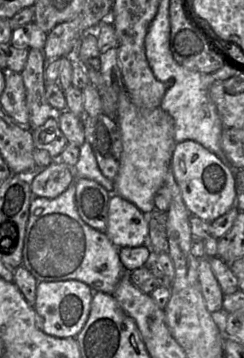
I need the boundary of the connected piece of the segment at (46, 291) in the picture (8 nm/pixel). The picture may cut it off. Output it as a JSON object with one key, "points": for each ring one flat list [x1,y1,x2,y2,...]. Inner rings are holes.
{"points":[[79,280,38,282,34,309,39,327,50,336,76,338,88,319,92,297,93,290]]}

